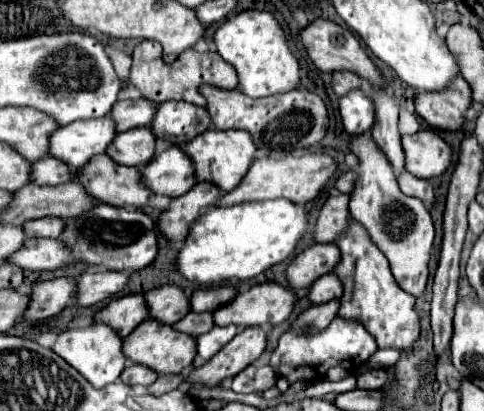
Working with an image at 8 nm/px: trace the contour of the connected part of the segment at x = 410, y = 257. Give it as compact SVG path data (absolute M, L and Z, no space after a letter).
M352 138L350 150L360 160L358 182L350 196L350 214L356 222L360 222L366 228L372 242L388 258L390 270L398 286L412 296L422 296L428 284L428 262L434 242L434 224L430 212L420 200L408 198L400 192L398 180L386 156L380 152L372 138Z

